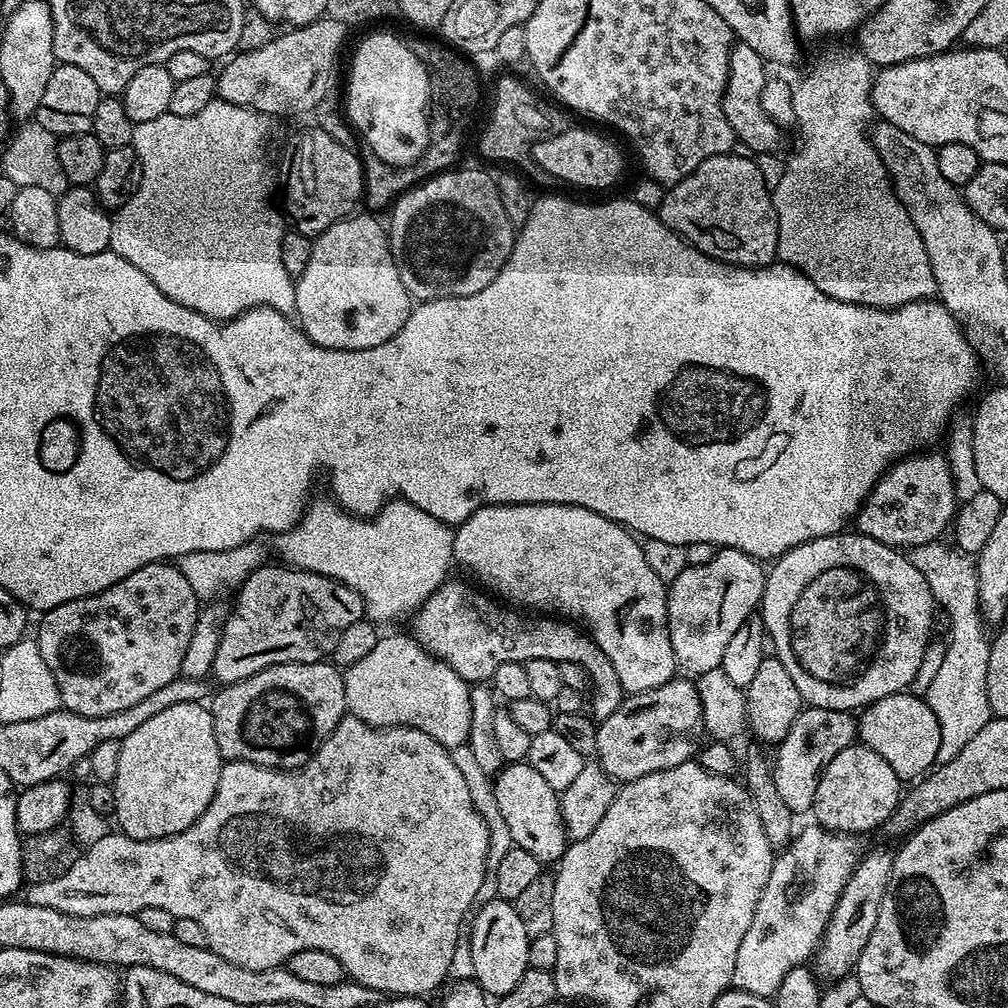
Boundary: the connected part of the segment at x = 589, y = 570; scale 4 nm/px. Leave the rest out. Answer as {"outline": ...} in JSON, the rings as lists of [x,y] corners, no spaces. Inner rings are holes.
{"outline":[[[486,504],[477,512],[472,512],[470,518],[466,518],[455,529],[452,538],[452,554],[457,565],[461,564],[462,567],[477,572],[482,579],[488,580],[489,586],[487,585],[487,587],[497,597],[505,596],[505,598],[500,598],[516,606],[525,604],[528,607],[525,609],[535,610],[540,614],[563,614],[569,621],[579,622],[581,625],[588,624],[589,629],[587,628],[587,631],[592,639],[596,641],[596,645],[604,651],[606,658],[610,658],[625,693],[645,692],[651,688],[662,686],[667,680],[673,679],[675,672],[672,671],[677,671],[678,665],[668,637],[668,594],[666,584],[665,581],[658,578],[658,574],[654,574],[654,570],[650,570],[650,562],[646,562],[646,554],[641,541],[625,525],[617,524],[615,520],[608,520],[597,512],[579,508],[576,504]]]}

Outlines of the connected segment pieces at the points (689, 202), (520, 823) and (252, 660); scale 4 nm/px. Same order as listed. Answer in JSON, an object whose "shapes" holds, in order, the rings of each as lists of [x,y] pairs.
{"shapes":[[[[736,155],[706,158],[689,176],[665,191],[658,215],[667,228],[679,232],[712,259],[759,268],[777,259],[778,214],[770,184],[764,181],[753,157]]],[[[512,762],[502,767],[494,777],[494,787],[498,798],[498,810],[502,810],[502,818],[506,822],[506,830],[510,830],[510,838],[515,847],[530,850],[534,858],[542,862],[559,861],[566,847],[566,817],[560,809],[560,797],[550,786],[550,782],[542,779],[542,774],[534,770],[526,762]]],[[[261,566],[251,572],[240,585],[236,596],[236,609],[224,617],[220,629],[220,645],[214,654],[211,675],[216,676],[217,685],[237,684],[256,672],[273,668],[275,664],[314,664],[321,658],[331,657],[342,630],[354,622],[365,619],[364,600],[340,580],[320,576],[317,572],[305,572],[302,568]]]]}

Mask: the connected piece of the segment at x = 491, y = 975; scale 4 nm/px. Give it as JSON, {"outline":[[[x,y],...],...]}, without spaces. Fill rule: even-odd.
{"outline":[[[487,900],[486,903],[479,905],[475,909],[474,917],[471,921],[472,928],[472,956],[473,972],[476,983],[484,990],[489,997],[499,998],[510,994],[510,990],[518,983],[518,978],[528,969],[528,941],[526,929],[522,926],[522,921],[518,918],[518,911],[512,902],[501,900]]]}

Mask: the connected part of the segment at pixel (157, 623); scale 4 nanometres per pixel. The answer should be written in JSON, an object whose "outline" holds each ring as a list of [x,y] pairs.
{"outline":[[[157,562],[134,570],[122,582],[85,600],[71,600],[43,613],[44,621],[34,643],[42,650],[42,658],[46,658],[46,666],[50,666],[58,682],[61,705],[83,716],[114,714],[137,705],[142,698],[148,698],[154,690],[179,677],[201,607],[179,567],[172,562]]]}

